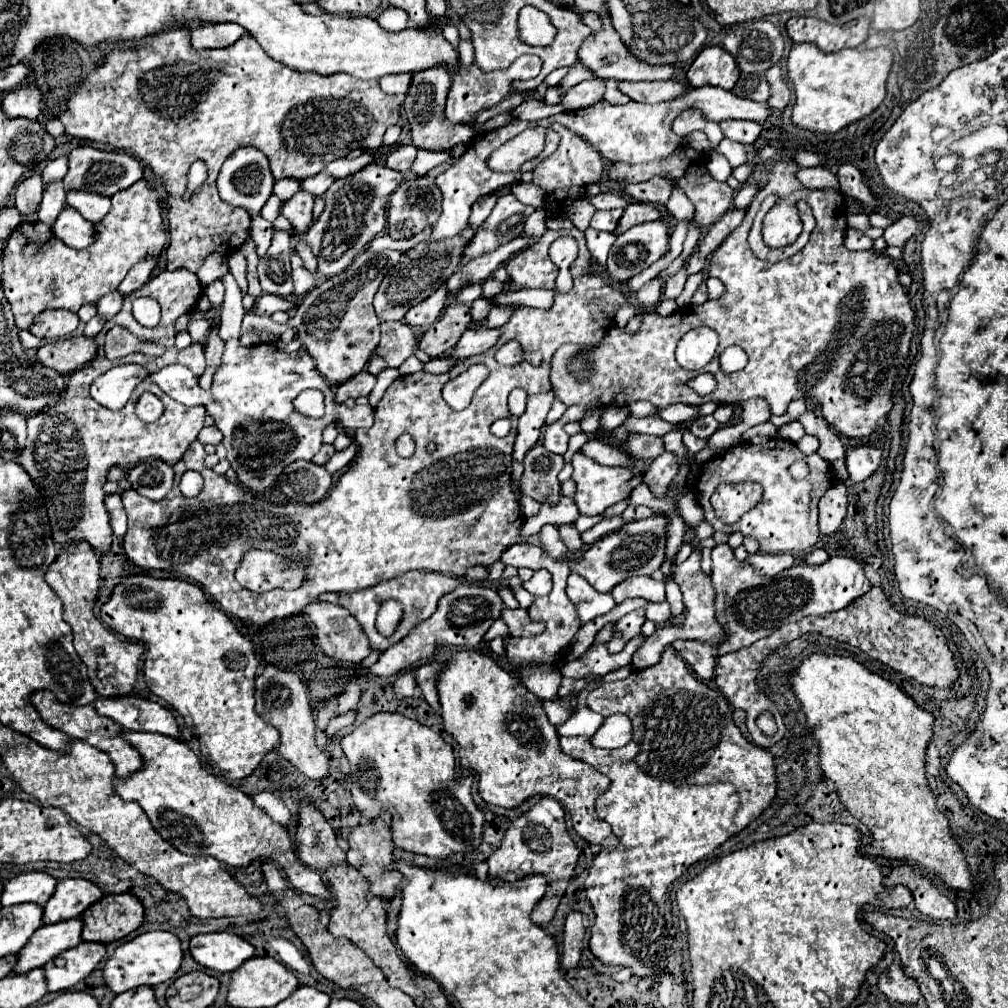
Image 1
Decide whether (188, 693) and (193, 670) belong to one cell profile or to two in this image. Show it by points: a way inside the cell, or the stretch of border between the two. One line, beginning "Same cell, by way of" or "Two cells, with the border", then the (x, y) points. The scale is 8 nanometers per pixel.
Same cell, by way of (185, 673)

